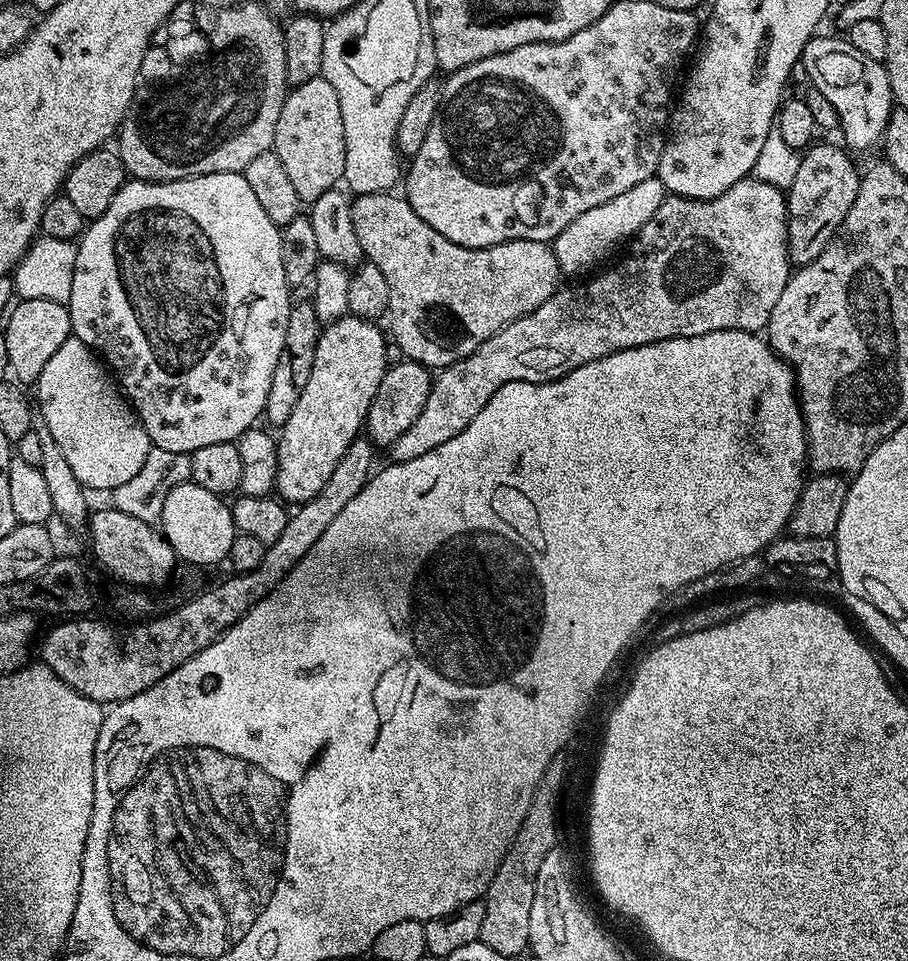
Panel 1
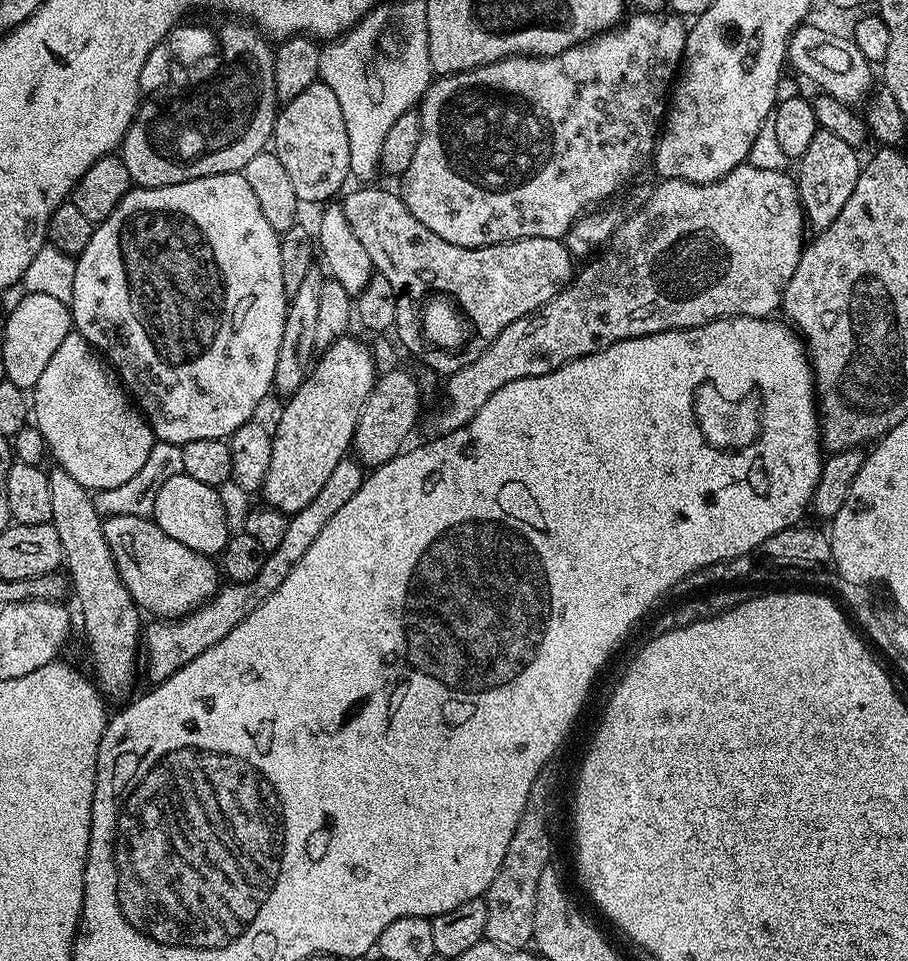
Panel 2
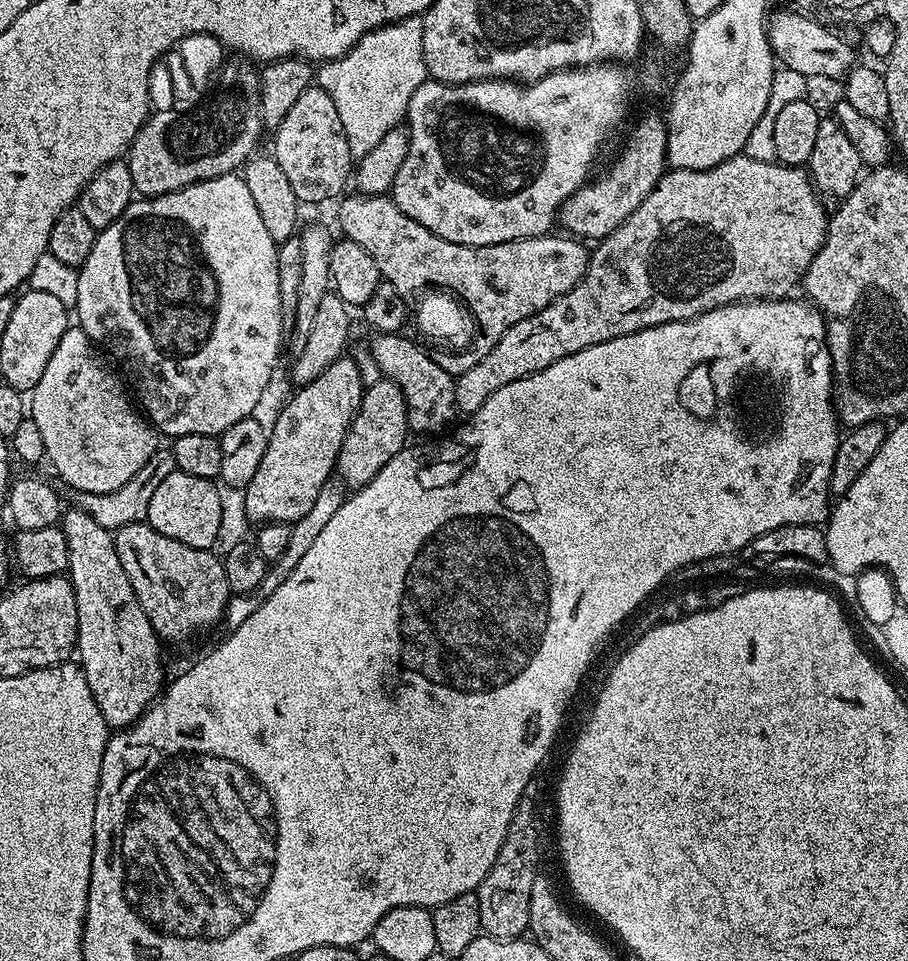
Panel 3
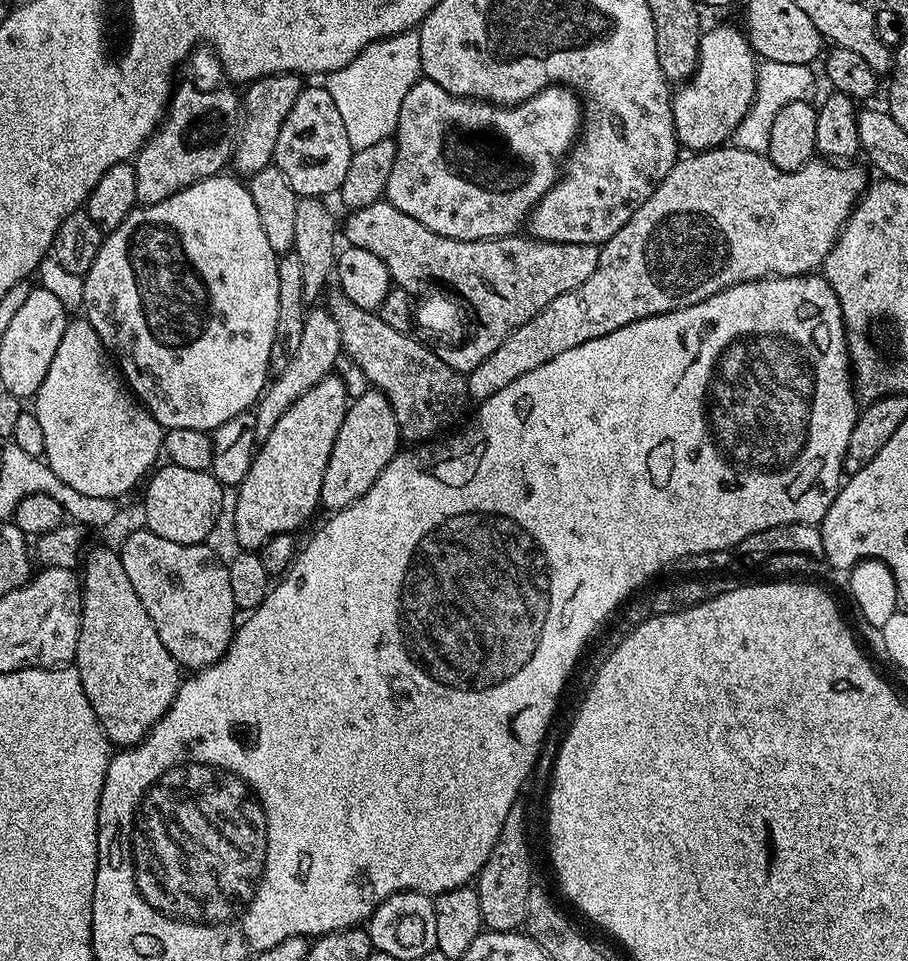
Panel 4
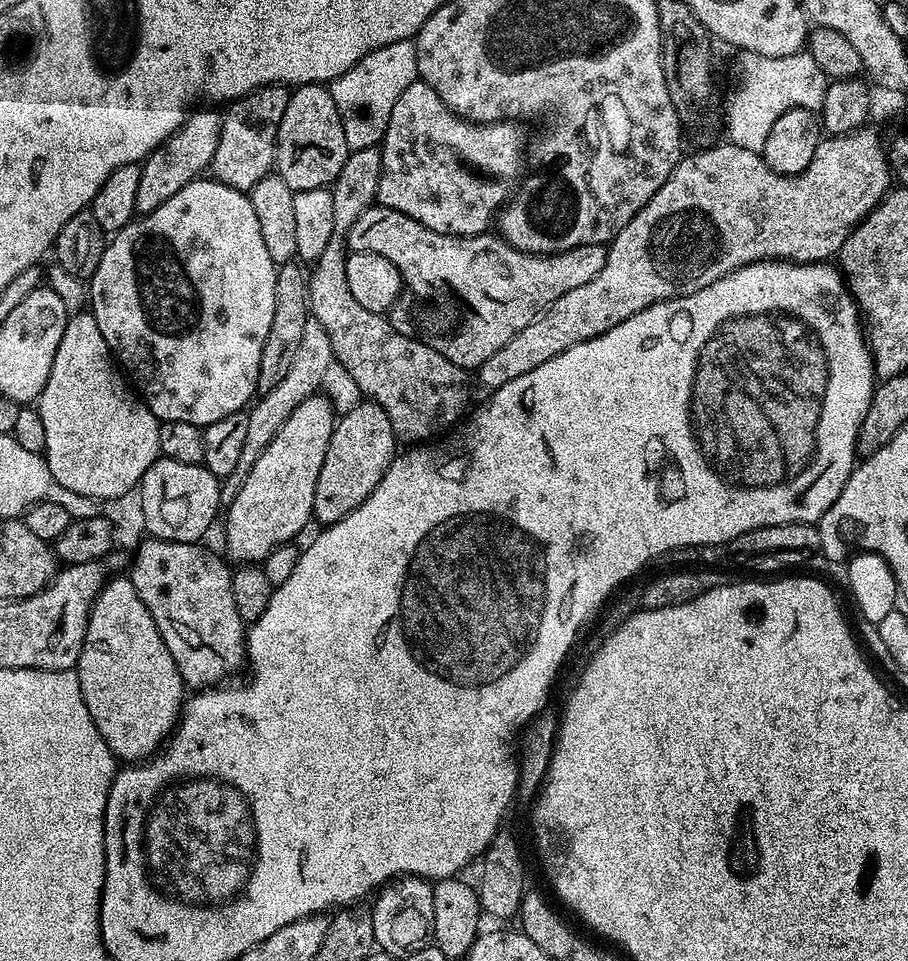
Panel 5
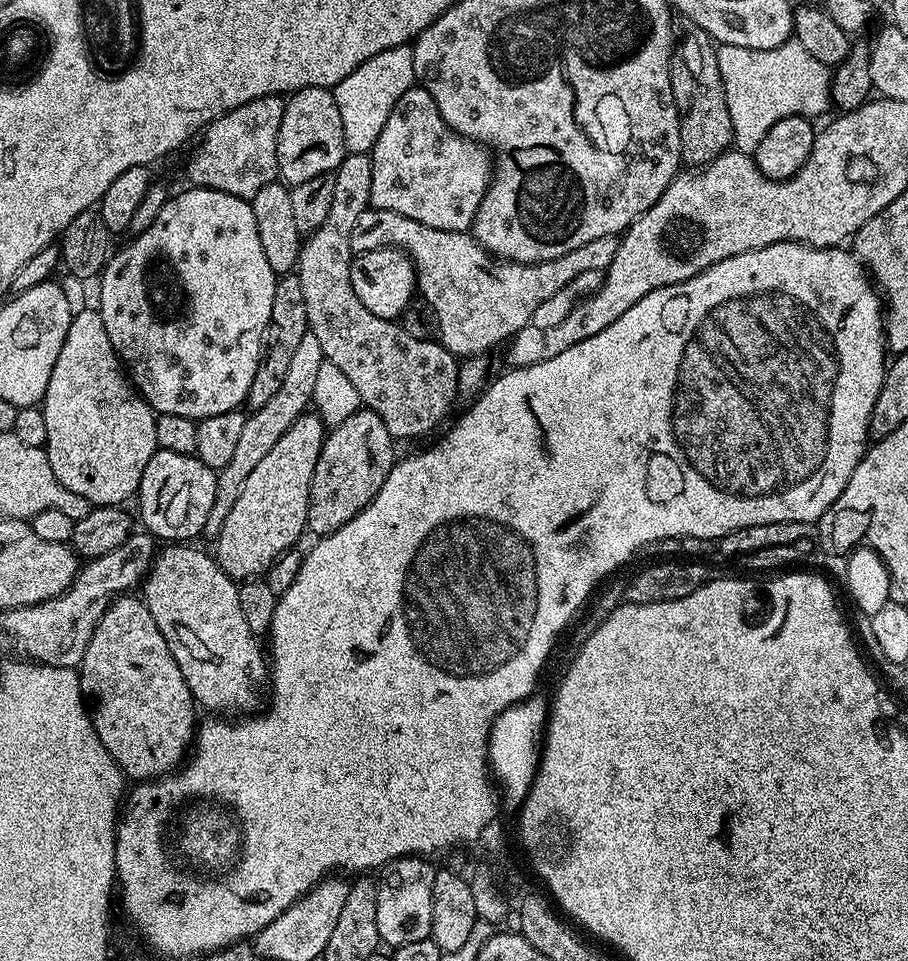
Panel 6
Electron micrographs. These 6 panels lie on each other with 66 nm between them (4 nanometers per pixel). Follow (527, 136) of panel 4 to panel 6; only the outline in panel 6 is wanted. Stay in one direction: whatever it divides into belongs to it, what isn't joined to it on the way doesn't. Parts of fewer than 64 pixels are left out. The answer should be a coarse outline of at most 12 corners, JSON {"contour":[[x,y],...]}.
{"contour":[[425,88],[390,110],[371,207],[466,232],[492,182],[484,145]]}

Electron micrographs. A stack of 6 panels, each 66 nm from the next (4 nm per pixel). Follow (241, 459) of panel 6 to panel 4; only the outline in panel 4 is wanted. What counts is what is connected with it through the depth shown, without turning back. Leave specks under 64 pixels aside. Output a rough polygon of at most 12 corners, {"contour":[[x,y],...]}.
{"contour":[[309,307],[286,370],[254,405],[263,442],[306,390],[333,375],[338,322]]}

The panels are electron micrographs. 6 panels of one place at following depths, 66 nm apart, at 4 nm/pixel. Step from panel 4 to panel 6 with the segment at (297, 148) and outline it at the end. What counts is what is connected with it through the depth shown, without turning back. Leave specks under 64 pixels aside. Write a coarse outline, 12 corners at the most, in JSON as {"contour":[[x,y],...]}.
{"contour":[[299,88],[278,130],[279,179],[335,173],[342,114],[327,88]]}

